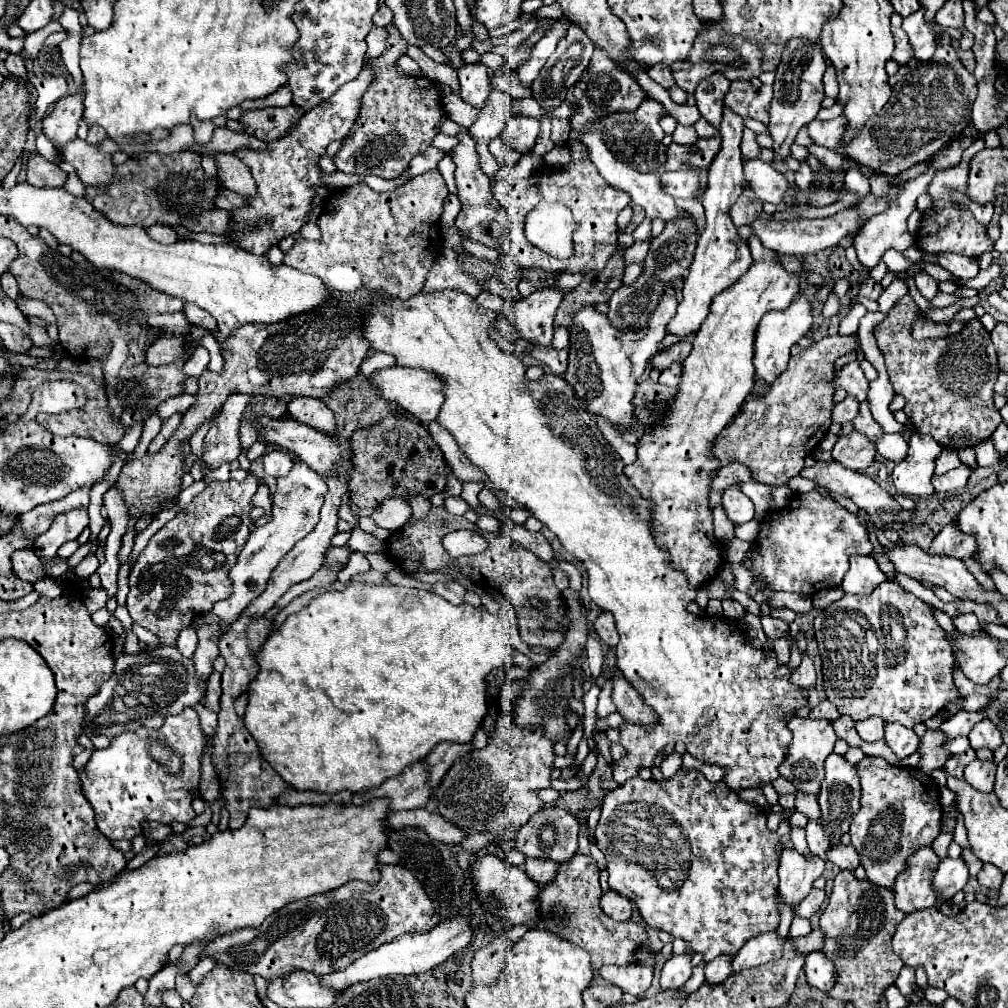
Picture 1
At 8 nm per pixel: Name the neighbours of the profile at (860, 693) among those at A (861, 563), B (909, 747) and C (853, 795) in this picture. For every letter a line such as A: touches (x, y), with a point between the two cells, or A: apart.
A: touches (865, 595)
B: touches (899, 723)
C: apart

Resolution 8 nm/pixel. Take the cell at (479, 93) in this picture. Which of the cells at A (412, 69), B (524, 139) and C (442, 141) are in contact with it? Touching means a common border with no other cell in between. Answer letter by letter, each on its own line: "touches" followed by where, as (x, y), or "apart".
A: apart
B: apart
C: apart

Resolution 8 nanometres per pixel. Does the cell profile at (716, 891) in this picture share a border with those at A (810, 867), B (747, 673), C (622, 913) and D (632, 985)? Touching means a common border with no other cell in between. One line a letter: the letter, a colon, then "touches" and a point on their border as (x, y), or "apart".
A: touches (778, 877)
B: touches (729, 786)
C: touches (621, 895)
D: apart

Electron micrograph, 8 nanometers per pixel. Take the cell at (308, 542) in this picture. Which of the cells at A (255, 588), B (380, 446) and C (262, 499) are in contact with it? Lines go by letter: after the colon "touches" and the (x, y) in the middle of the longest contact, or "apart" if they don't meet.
A: touches (291, 548)
B: touches (347, 486)
C: apart

